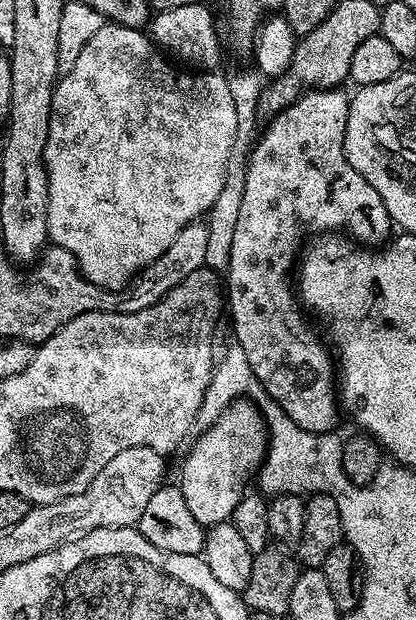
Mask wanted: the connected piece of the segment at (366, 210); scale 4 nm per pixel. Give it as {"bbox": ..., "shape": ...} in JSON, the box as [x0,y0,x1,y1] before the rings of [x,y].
{"bbox":[224,89,392,432],"shape":[[[342,89],[307,90],[299,95],[294,102],[287,105],[285,109],[277,112],[271,118],[274,120],[266,128],[264,126],[261,128],[249,154],[244,198],[240,200],[240,213],[236,216],[236,230],[232,232],[232,253],[224,272],[224,299],[228,304],[228,315],[230,311],[230,323],[234,326],[233,342],[238,343],[240,349],[243,350],[252,373],[256,373],[260,385],[272,396],[276,405],[280,405],[280,409],[284,409],[284,413],[288,413],[288,417],[292,421],[296,421],[296,425],[300,425],[300,429],[312,432],[333,432],[335,430],[334,426],[338,423],[338,415],[340,416],[340,404],[336,394],[335,360],[332,358],[325,342],[322,342],[323,344],[310,343],[314,339],[314,331],[306,324],[307,316],[304,314],[303,308],[296,302],[296,291],[292,286],[292,272],[295,270],[296,260],[300,255],[298,238],[302,235],[302,227],[307,227],[310,233],[345,233],[349,238],[363,245],[370,245],[373,239],[383,238],[382,240],[385,240],[387,238],[386,230],[391,230],[392,227],[390,215],[384,209],[384,201],[380,201],[380,193],[376,193],[376,189],[372,189],[372,185],[368,185],[368,181],[364,181],[364,177],[360,177],[360,173],[356,173],[356,169],[352,169],[352,165],[348,165],[348,157],[344,149],[344,133],[348,125],[348,109],[350,108],[351,96],[349,94],[345,95],[344,92],[345,90]]]}

